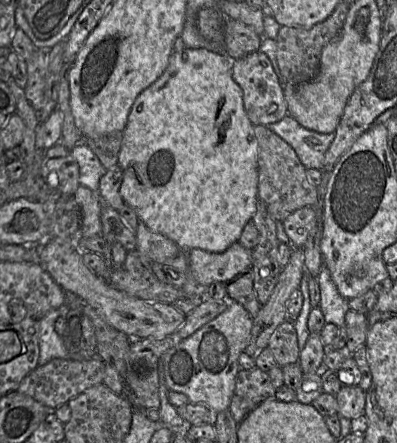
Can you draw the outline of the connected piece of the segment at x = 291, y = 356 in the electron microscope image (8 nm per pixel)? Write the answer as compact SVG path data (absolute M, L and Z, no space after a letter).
M286 319L275 329L270 337L268 348L280 367L299 362L301 350L293 321Z

